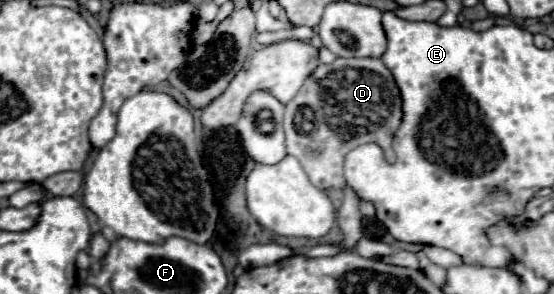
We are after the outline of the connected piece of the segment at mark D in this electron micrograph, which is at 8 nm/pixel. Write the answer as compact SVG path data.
M351 57L333 65L319 65L315 75L309 75L299 89L299 93L285 105L285 117L283 117L283 129L285 129L285 145L287 153L297 157L303 165L307 177L311 183L319 189L343 189L345 177L343 177L343 161L345 155L363 143L377 143L385 151L391 149L393 133L397 131L401 117L403 117L403 101L399 87L391 75L391 71L385 67L385 63L377 57Z

